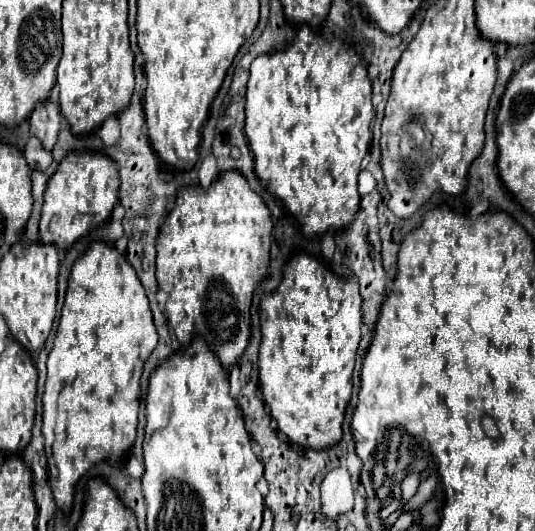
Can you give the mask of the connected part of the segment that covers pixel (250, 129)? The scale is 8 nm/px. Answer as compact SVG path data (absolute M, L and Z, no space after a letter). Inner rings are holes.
M300 25L297 37L289 49L283 53L269 53L269 55L259 55L251 63L251 77L247 83L247 101L245 101L245 137L249 141L251 153L255 157L255 175L257 179L267 187L271 195L277 195L283 205L289 209L289 213L301 223L301 231L306 237L315 235L325 235L329 229L343 229L351 225L355 219L355 213L359 211L359 191L357 191L357 175L361 171L361 161L369 153L369 143L371 143L371 121L375 117L375 109L371 105L371 81L367 77L367 67L361 63L361 57L343 41L331 41L323 43L323 35L309 25Z

